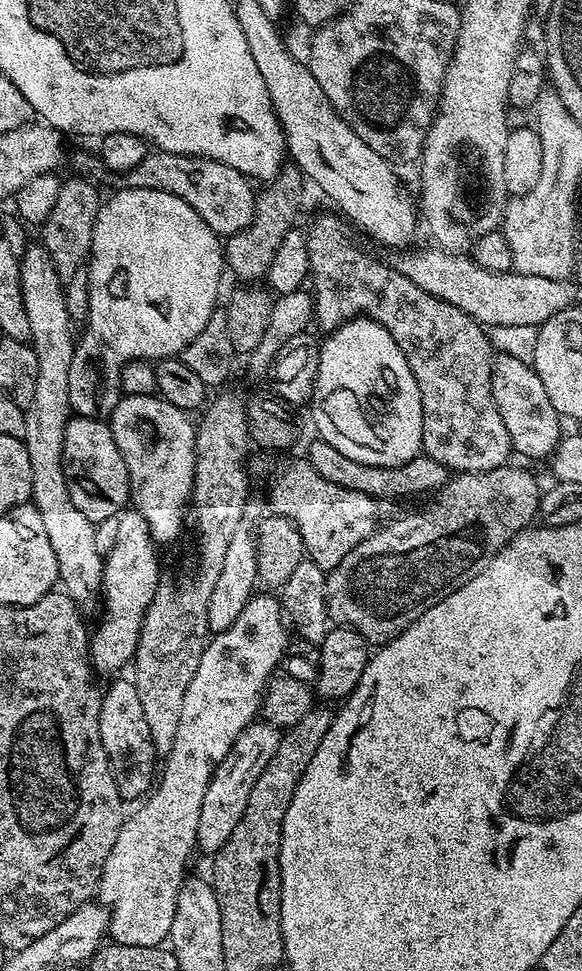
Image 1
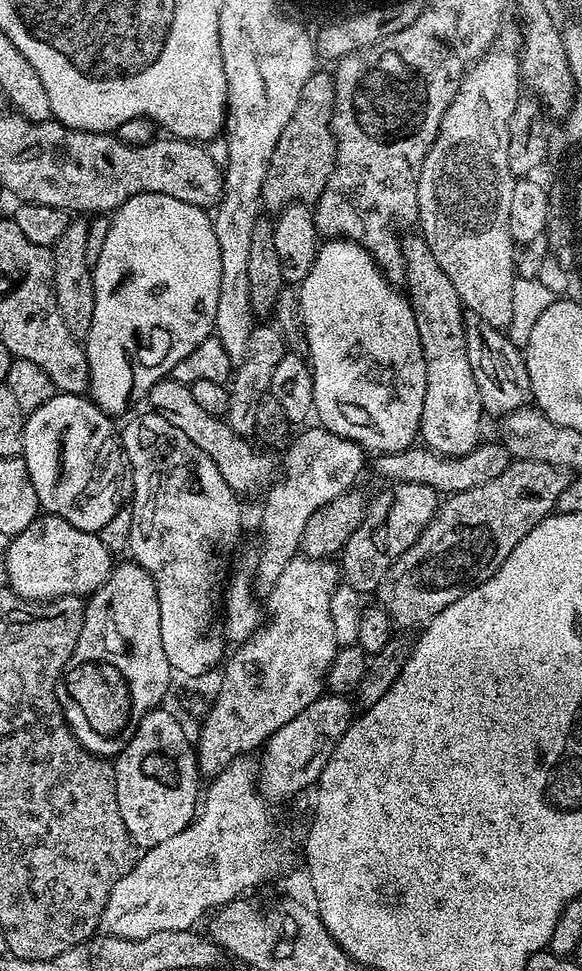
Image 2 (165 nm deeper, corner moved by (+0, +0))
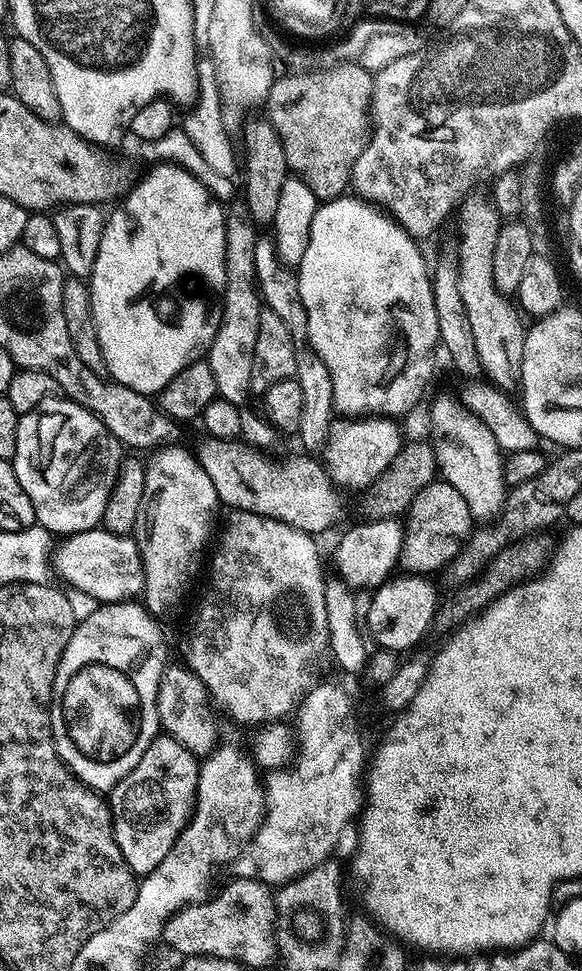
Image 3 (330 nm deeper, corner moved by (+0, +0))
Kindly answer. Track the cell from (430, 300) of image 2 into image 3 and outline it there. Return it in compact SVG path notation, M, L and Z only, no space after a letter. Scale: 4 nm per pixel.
M459 395L440 396L432 404L430 443L436 455L436 471L470 506L473 521L486 522L499 515L504 506L506 485L502 450L488 427L464 404Z

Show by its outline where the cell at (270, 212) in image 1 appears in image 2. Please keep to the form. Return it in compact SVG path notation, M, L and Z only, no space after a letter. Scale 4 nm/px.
M317 70L302 86L302 98L298 98L298 106L294 106L294 114L290 122L286 122L286 130L282 130L282 138L278 138L278 146L274 146L274 154L270 158L270 166L266 170L266 178L262 182L260 199L265 209L279 210L289 204L311 205L326 190L328 179L336 168L336 134L332 130L332 108L336 105L336 81L323 70Z

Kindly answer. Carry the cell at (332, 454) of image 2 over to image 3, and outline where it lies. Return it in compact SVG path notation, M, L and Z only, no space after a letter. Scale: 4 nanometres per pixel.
M383 416L333 419L322 449L322 463L337 489L349 488L359 493L369 488L382 474L382 470L394 462L402 447L400 428L396 424L399 423L395 419Z

